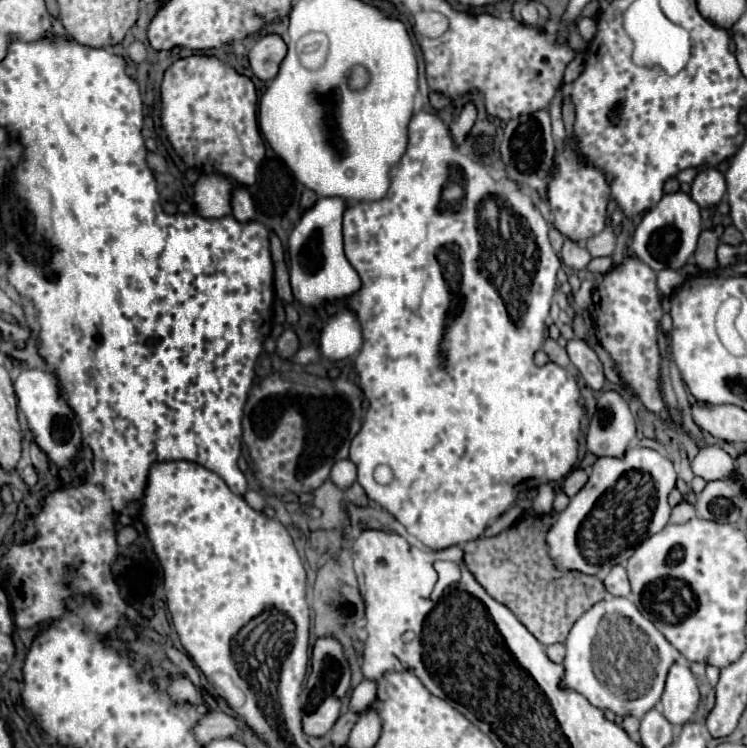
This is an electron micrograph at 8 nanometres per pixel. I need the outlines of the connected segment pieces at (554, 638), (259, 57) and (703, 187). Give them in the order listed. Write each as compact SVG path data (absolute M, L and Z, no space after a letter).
M531 511L523 513L521 519L509 527L507 531L495 535L495 537L479 537L475 541L463 543L463 561L467 565L467 569L471 571L471 575L477 579L477 583L499 603L503 603L507 609L513 611L513 615L545 645L551 643L563 643L569 629L573 627L573 623L597 601L601 601L605 597L605 585L599 577L591 577L591 575L583 575L579 571L557 571L553 567L553 561L549 559L547 553L547 543L545 543L545 535L553 525L553 515L535 515Z
M263 35L249 51L249 63L253 73L261 81L271 81L281 65L281 59L287 55L287 45L281 35Z
M703 169L691 185L691 199L701 207L709 209L725 195L725 177L717 169Z

